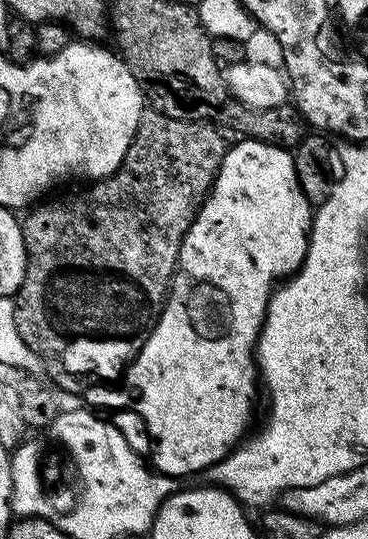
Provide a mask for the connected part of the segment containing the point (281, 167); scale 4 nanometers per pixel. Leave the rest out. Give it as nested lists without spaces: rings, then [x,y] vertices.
[[[241,139],[238,142],[238,145],[230,144],[226,148],[225,157],[221,160],[221,169],[217,172],[217,177],[209,188],[209,195],[202,203],[197,218],[193,220],[183,239],[177,260],[177,272],[173,274],[173,284],[162,308],[161,318],[153,326],[147,343],[143,343],[137,358],[129,362],[120,384],[114,387],[109,383],[93,383],[90,384],[93,386],[87,391],[84,390],[83,393],[84,400],[93,407],[106,405],[109,409],[134,409],[141,416],[141,421],[145,424],[150,439],[153,440],[152,468],[159,473],[167,474],[168,477],[178,479],[189,477],[192,473],[204,474],[206,469],[210,469],[212,465],[217,465],[222,459],[228,457],[250,432],[250,430],[248,431],[249,420],[253,417],[253,404],[257,401],[257,389],[259,393],[259,370],[255,360],[257,336],[261,334],[261,324],[265,322],[265,312],[275,286],[282,279],[292,277],[300,269],[309,246],[309,231],[313,223],[314,210],[299,187],[299,179],[295,175],[295,167],[293,166],[292,152],[266,141]]]

